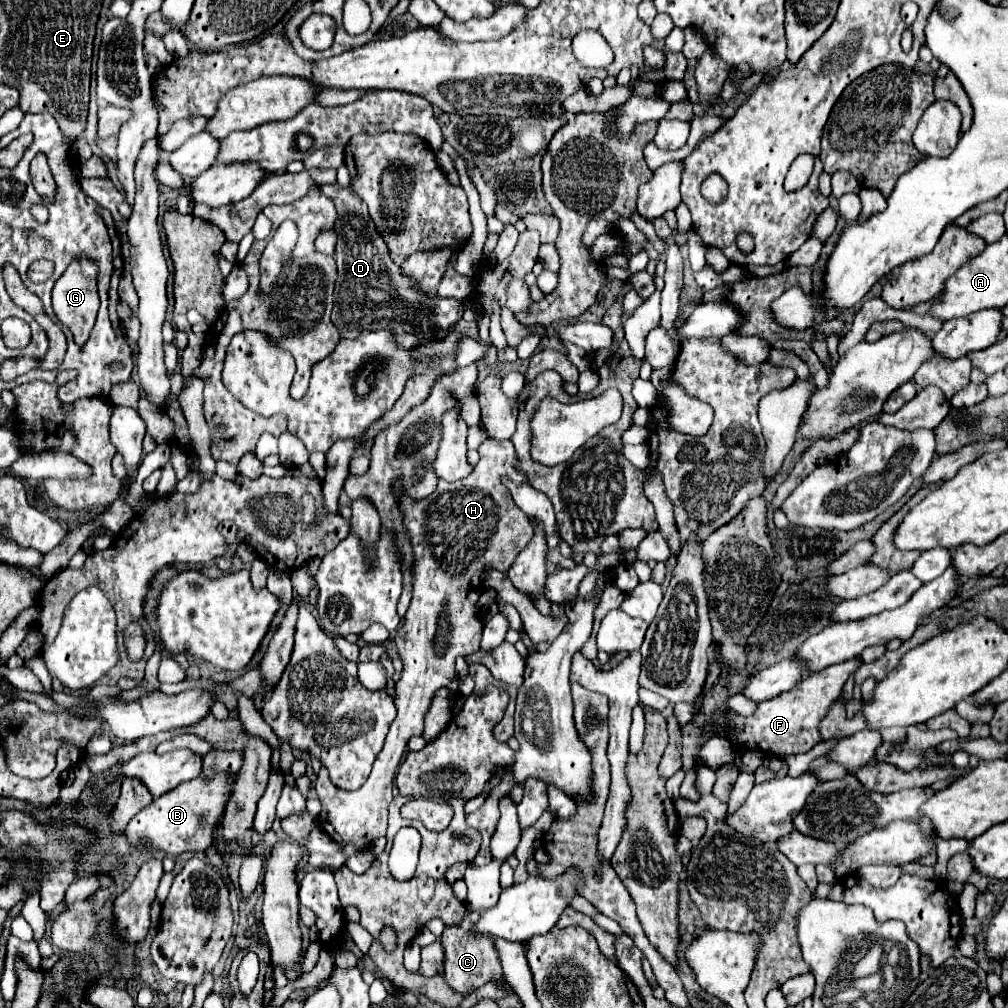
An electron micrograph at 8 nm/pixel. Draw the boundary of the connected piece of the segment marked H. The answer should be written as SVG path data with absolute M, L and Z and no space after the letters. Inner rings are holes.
M484 440L478 448L480 462L460 482L438 480L438 488L426 502L416 502L396 488L400 506L404 510L404 526L410 532L412 548L416 554L416 582L412 590L412 602L404 616L402 628L396 632L394 642L398 644L404 670L400 680L394 684L394 704L398 716L390 726L386 744L376 758L368 780L354 792L340 790L328 778L324 766L316 778L316 792L322 804L318 826L326 830L332 840L340 846L354 844L358 850L366 850L376 838L386 832L390 790L402 760L408 740L424 732L424 718L432 704L434 694L440 688L450 692L450 712L458 700L458 682L454 680L454 662L460 654L474 654L480 650L482 622L476 614L476 602L482 594L482 568L490 564L494 568L510 568L516 554L532 538L532 526L528 516L514 504L510 492L502 486L500 478L508 476L518 484L528 484L524 474L514 466L516 452L510 440L496 442ZM354 800L358 808L354 812Z

